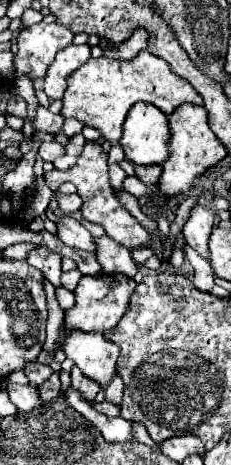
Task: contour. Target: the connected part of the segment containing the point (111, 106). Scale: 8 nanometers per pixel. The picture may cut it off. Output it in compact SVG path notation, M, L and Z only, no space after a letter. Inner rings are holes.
M140 51L134 59L128 61L110 59L106 55L98 59L90 57L86 65L68 75L68 89L62 97L64 107L60 113L64 119L74 117L88 127L98 129L106 141L118 145L126 113L138 101L152 103L166 115L170 115L172 109L182 103L202 105L202 97L194 91L194 87L186 79L176 75L164 59L152 55L150 51Z

